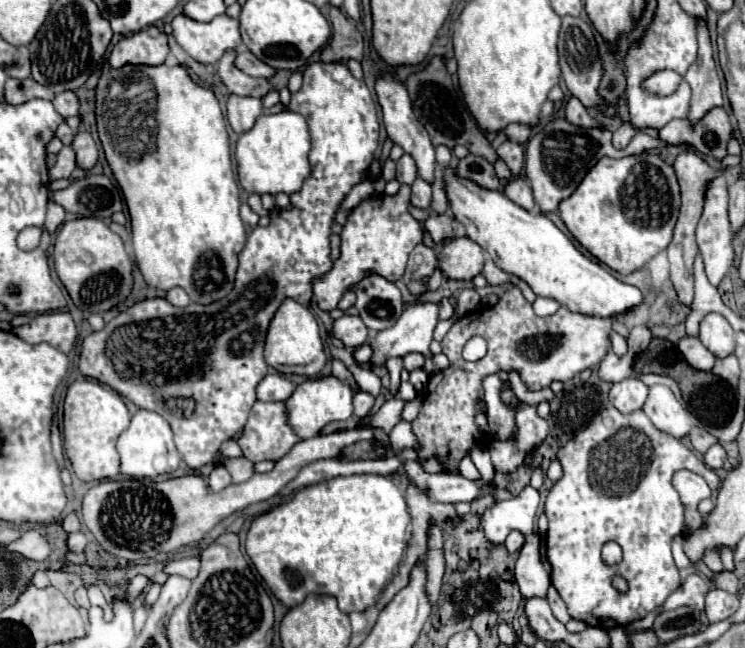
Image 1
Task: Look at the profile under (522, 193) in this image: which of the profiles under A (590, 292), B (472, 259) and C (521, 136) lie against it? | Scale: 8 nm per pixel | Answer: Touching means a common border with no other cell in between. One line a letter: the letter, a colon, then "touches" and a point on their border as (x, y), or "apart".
A: touches (516, 203)
B: apart
C: apart

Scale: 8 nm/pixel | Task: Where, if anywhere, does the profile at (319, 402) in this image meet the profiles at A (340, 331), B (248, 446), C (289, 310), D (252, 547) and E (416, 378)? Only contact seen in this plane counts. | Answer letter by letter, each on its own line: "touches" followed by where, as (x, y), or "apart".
A: apart
B: touches (288, 424)
C: touches (309, 377)
D: apart
E: apart

